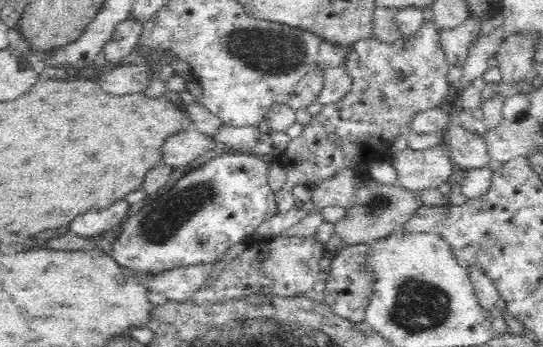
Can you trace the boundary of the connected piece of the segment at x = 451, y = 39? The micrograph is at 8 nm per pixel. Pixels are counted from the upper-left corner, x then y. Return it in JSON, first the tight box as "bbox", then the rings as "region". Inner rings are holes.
{"bbox":[439,16,490,66],"region":[[[490,16],[485,18],[467,18],[461,26],[452,29],[440,29],[439,42],[449,66],[457,66],[461,62],[465,62],[468,58],[468,51],[473,41],[480,38],[479,31],[481,24]]]}

